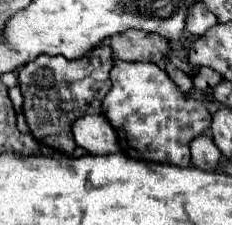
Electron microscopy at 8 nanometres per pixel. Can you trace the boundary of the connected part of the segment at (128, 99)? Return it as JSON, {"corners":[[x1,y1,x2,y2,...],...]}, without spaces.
{"corners":[[115,61,111,83,113,87,105,95,101,109,117,133,121,151,133,159,189,167,189,141,199,133,205,133,211,125,211,113,203,101,179,91,155,63]]}

